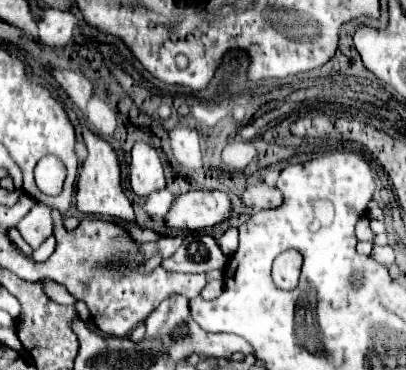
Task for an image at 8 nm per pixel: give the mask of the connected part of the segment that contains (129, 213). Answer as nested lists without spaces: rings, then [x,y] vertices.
[[[82,125],[82,135],[84,135],[84,143],[88,147],[88,157],[82,163],[80,169],[80,177],[78,177],[78,189],[76,189],[76,209],[80,213],[98,213],[98,215],[112,215],[124,221],[132,221],[134,219],[134,209],[128,201],[128,197],[122,191],[120,185],[120,163],[118,163],[118,155],[114,151],[114,147],[98,137],[94,131],[90,131],[86,125]]]

